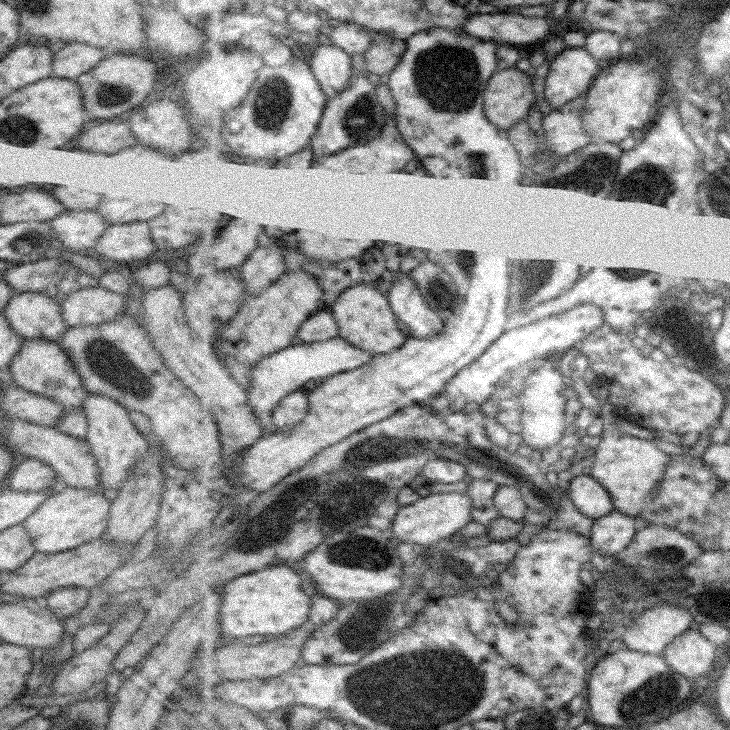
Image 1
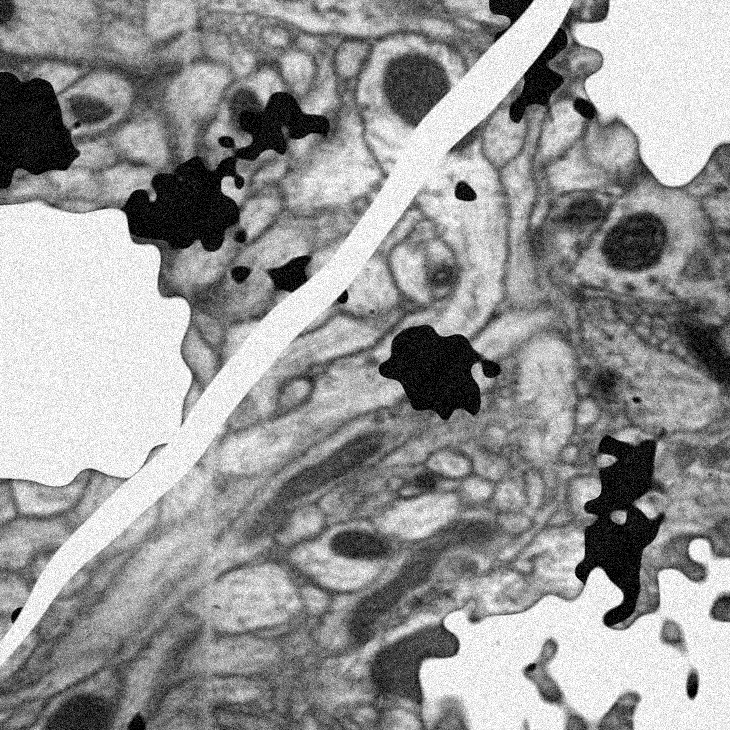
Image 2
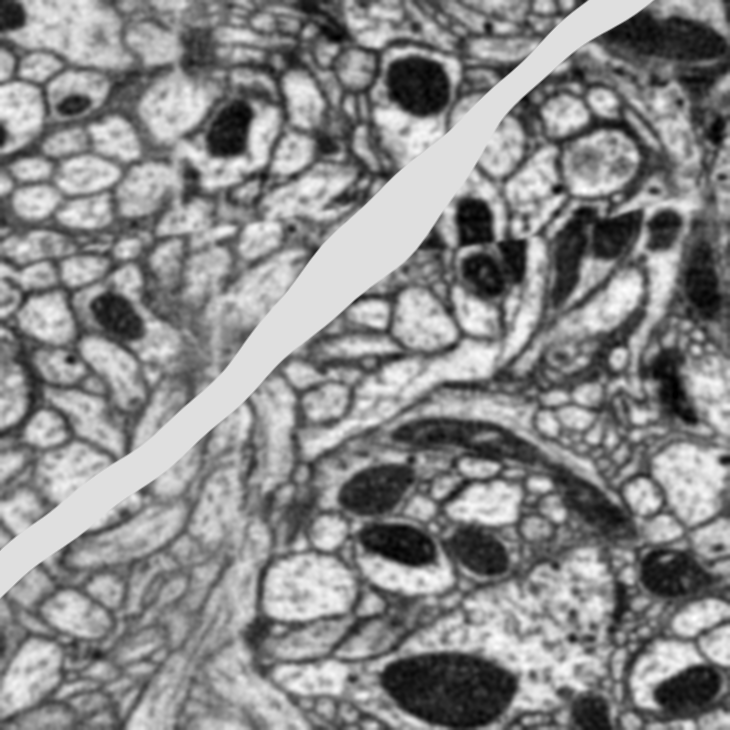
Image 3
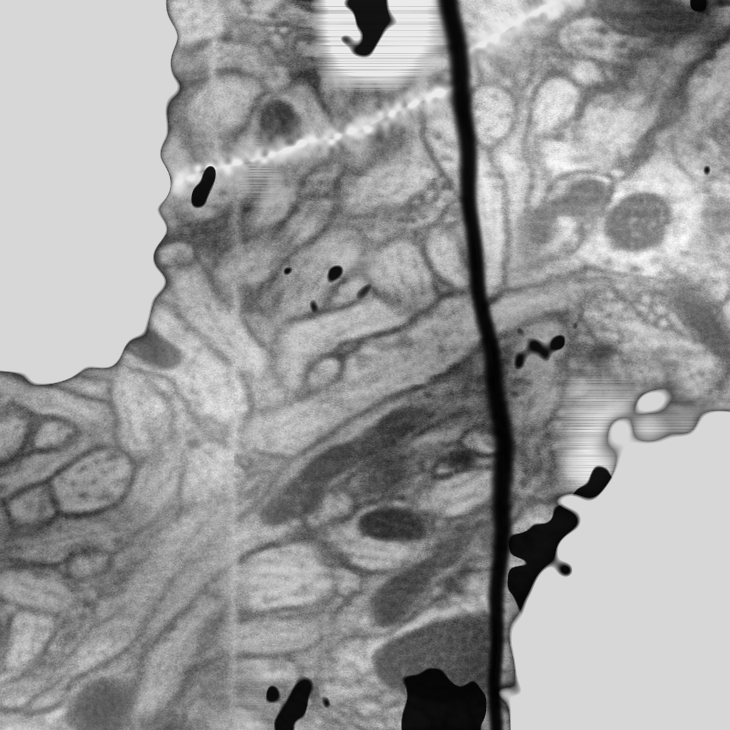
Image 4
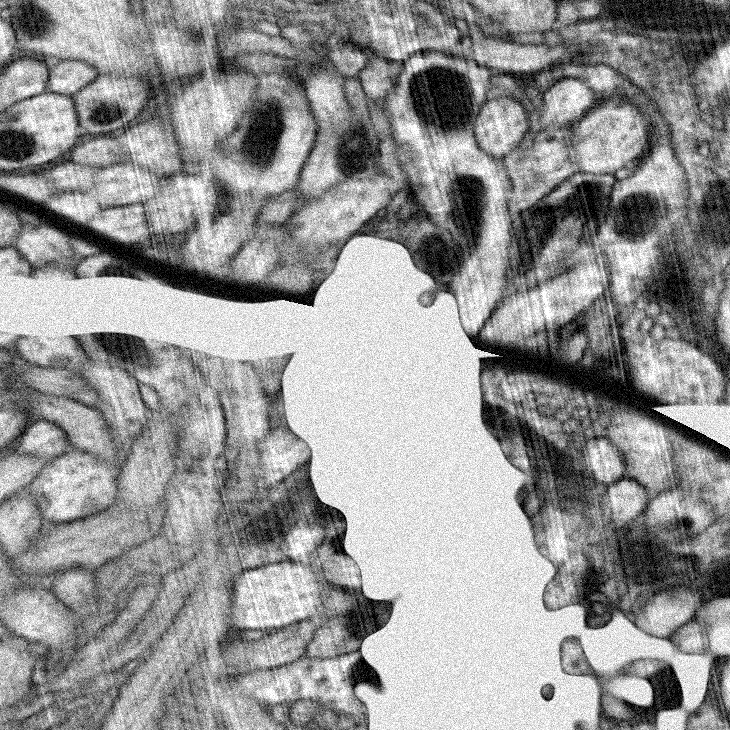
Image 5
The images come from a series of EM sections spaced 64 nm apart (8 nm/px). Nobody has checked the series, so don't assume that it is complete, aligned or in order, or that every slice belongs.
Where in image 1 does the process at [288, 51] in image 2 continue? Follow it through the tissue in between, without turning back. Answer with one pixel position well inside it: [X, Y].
[331, 66]

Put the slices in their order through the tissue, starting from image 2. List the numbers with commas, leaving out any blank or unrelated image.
2, 4, 1, 5, 3

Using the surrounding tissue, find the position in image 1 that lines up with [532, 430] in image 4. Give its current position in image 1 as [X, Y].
[540, 458]

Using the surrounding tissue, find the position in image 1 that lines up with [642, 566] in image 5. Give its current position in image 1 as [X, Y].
[635, 585]

